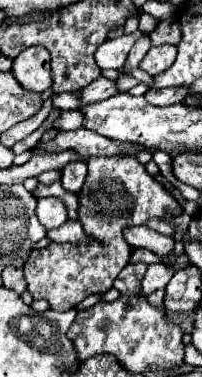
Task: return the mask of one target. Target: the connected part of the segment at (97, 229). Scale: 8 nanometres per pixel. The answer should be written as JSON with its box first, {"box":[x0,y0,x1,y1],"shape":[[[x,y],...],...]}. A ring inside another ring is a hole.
{"box":[25,156,183,312],"shape":[[[93,156],[87,162],[89,174],[83,190],[79,192],[79,222],[85,232],[93,236],[91,244],[51,244],[35,250],[25,264],[27,290],[35,300],[47,300],[53,310],[65,312],[83,302],[89,294],[103,294],[111,288],[117,274],[129,262],[129,244],[123,240],[121,230],[128,226],[147,224],[152,218],[177,218],[183,208],[159,184],[143,164],[131,156]]]}

